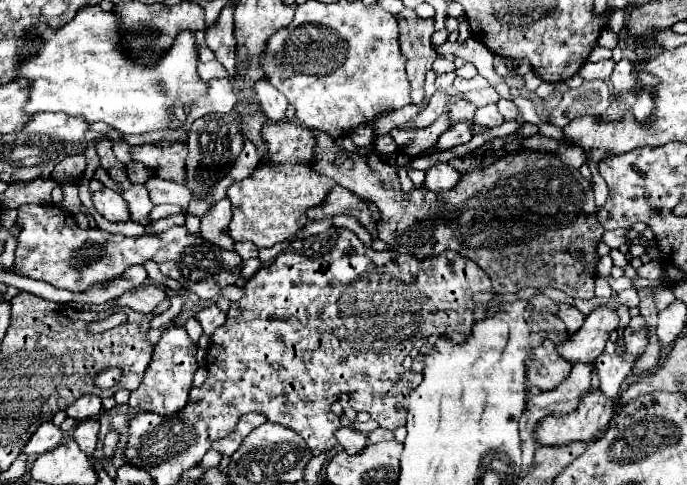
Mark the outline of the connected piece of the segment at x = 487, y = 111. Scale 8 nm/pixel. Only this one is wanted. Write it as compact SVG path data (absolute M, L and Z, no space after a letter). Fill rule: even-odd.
M486 105L486 107L480 107L474 115L474 123L482 125L482 127L498 127L504 123L504 117L498 113L496 105Z

